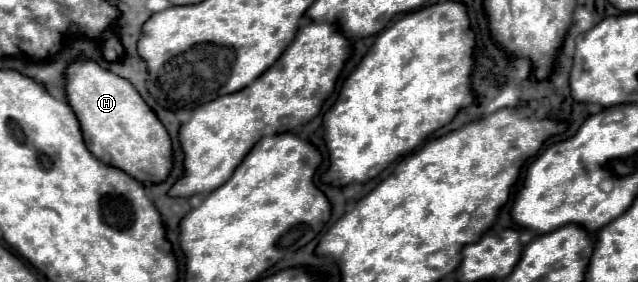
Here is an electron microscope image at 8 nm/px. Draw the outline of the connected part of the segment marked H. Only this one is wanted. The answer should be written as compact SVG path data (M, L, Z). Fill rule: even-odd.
M90 60L74 62L68 66L66 94L68 104L80 122L88 150L100 162L124 170L138 182L166 182L174 166L170 134L128 80L100 68Z

